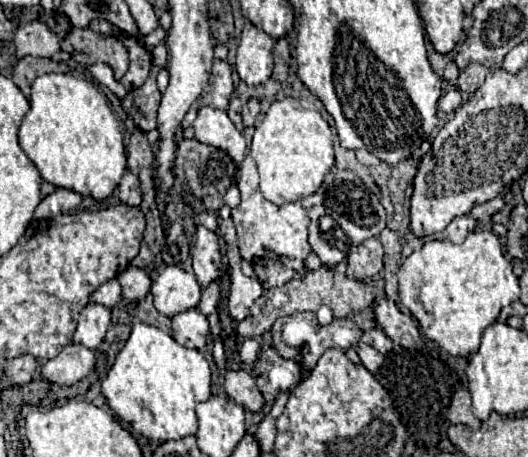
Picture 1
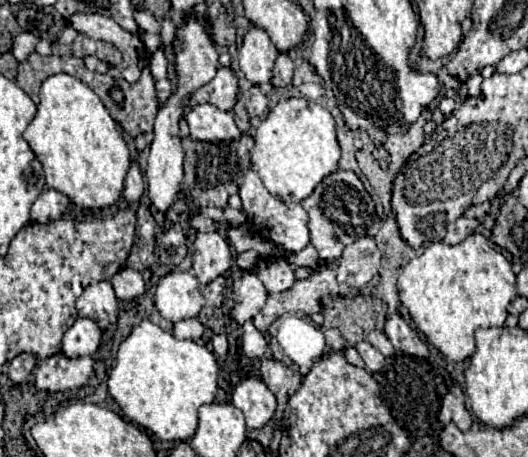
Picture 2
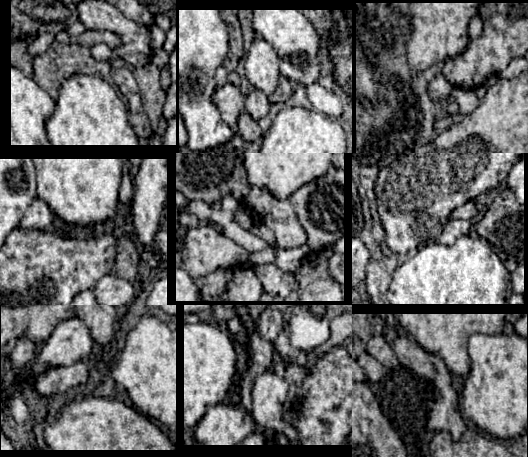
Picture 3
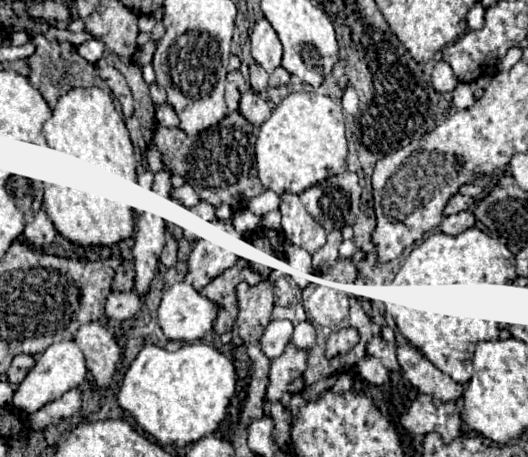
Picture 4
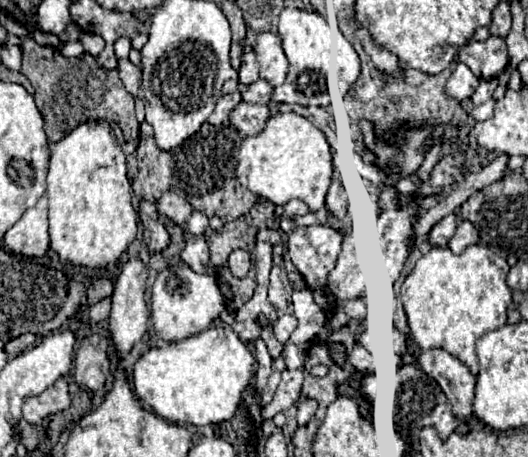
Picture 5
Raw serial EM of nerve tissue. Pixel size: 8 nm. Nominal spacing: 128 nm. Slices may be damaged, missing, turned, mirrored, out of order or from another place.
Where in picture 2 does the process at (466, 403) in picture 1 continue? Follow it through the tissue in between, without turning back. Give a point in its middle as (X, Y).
(452, 409)

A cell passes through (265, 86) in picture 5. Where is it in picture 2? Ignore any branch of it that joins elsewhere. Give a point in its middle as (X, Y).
(283, 71)

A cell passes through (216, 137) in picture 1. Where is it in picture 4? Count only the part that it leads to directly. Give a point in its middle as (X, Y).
(200, 18)

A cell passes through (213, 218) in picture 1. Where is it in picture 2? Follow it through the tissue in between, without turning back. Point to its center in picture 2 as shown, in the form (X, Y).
(200, 223)

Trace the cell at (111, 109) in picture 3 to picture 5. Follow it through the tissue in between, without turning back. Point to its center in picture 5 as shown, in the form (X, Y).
(90, 193)

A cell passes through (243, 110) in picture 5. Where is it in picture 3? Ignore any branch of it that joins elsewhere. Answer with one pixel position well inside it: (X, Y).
(248, 129)

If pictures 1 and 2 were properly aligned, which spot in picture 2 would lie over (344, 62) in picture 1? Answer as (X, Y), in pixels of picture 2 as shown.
(344, 62)

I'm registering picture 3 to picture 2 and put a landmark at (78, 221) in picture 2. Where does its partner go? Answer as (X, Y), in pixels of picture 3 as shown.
(68, 227)

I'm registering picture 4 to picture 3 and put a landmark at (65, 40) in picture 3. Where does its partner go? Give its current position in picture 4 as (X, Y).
(57, 42)

